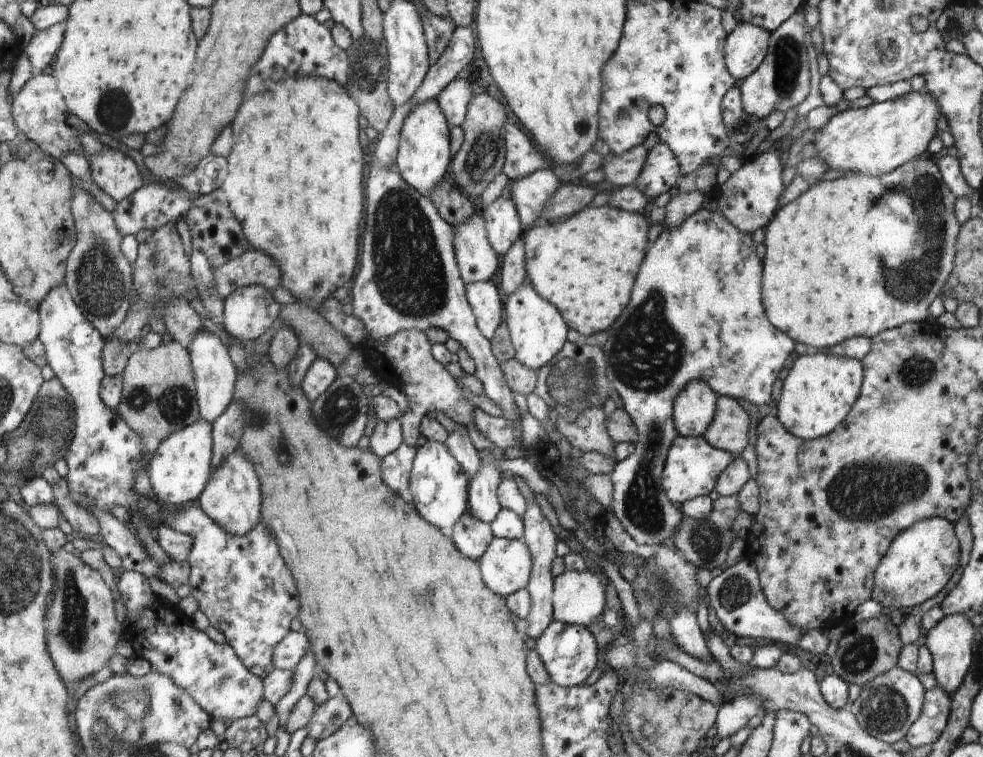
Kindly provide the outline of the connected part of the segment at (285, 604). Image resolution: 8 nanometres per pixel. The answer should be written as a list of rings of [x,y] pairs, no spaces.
[[[199,505],[188,506],[175,510],[166,509],[162,515],[163,523],[183,534],[188,534],[192,540],[192,550],[188,556],[191,566],[190,581],[188,582],[191,596],[198,602],[199,610],[210,621],[210,625],[217,628],[226,637],[228,646],[232,646],[243,664],[254,674],[265,678],[274,668],[274,653],[276,646],[288,635],[290,622],[298,616],[298,592],[292,580],[290,570],[286,568],[278,546],[268,532],[268,526],[260,522],[260,526],[250,530],[244,536],[230,534]]]

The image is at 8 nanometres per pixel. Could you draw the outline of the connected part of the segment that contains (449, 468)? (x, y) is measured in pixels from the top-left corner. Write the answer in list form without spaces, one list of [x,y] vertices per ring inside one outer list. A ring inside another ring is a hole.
[[[427,440],[423,446],[416,447],[416,455],[410,472],[410,486],[406,494],[420,516],[440,528],[452,528],[468,510],[470,505],[468,476],[459,460],[448,452],[442,442]]]

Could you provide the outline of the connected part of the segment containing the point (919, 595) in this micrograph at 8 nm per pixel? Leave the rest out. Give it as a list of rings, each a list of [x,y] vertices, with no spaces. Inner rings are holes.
[[[933,517],[904,530],[876,568],[871,599],[891,612],[934,602],[960,566],[960,542],[953,526],[944,518]]]

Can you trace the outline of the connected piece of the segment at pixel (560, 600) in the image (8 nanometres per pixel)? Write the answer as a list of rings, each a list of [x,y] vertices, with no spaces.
[[[594,570],[562,572],[553,579],[553,621],[587,627],[604,614],[606,586]]]

